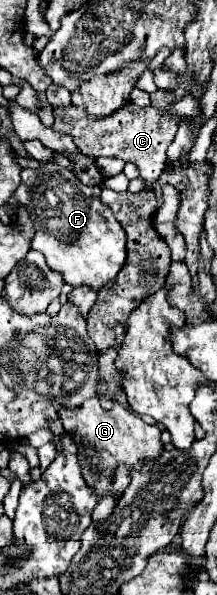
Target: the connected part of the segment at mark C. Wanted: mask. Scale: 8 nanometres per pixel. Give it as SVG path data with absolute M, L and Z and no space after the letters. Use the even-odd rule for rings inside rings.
M185 95L185 97L177 99L173 105L169 105L169 111L167 109L165 111L159 111L155 107L137 107L135 103L127 103L125 109L121 109L119 113L115 113L111 117L101 117L101 119L95 119L95 121L87 119L85 111L79 109L79 107L73 107L73 105L71 107L57 107L53 113L55 113L55 129L59 133L71 135L75 145L83 155L93 158L113 157L123 159L125 163L135 163L137 169L139 169L139 173L141 173L141 179L145 183L145 189L143 191L153 191L153 181L161 175L161 171L165 167L167 147L173 143L173 137L175 137L175 133L179 129L179 121L183 117L195 117L195 115L199 115L201 113L201 103L193 95L191 97Z

